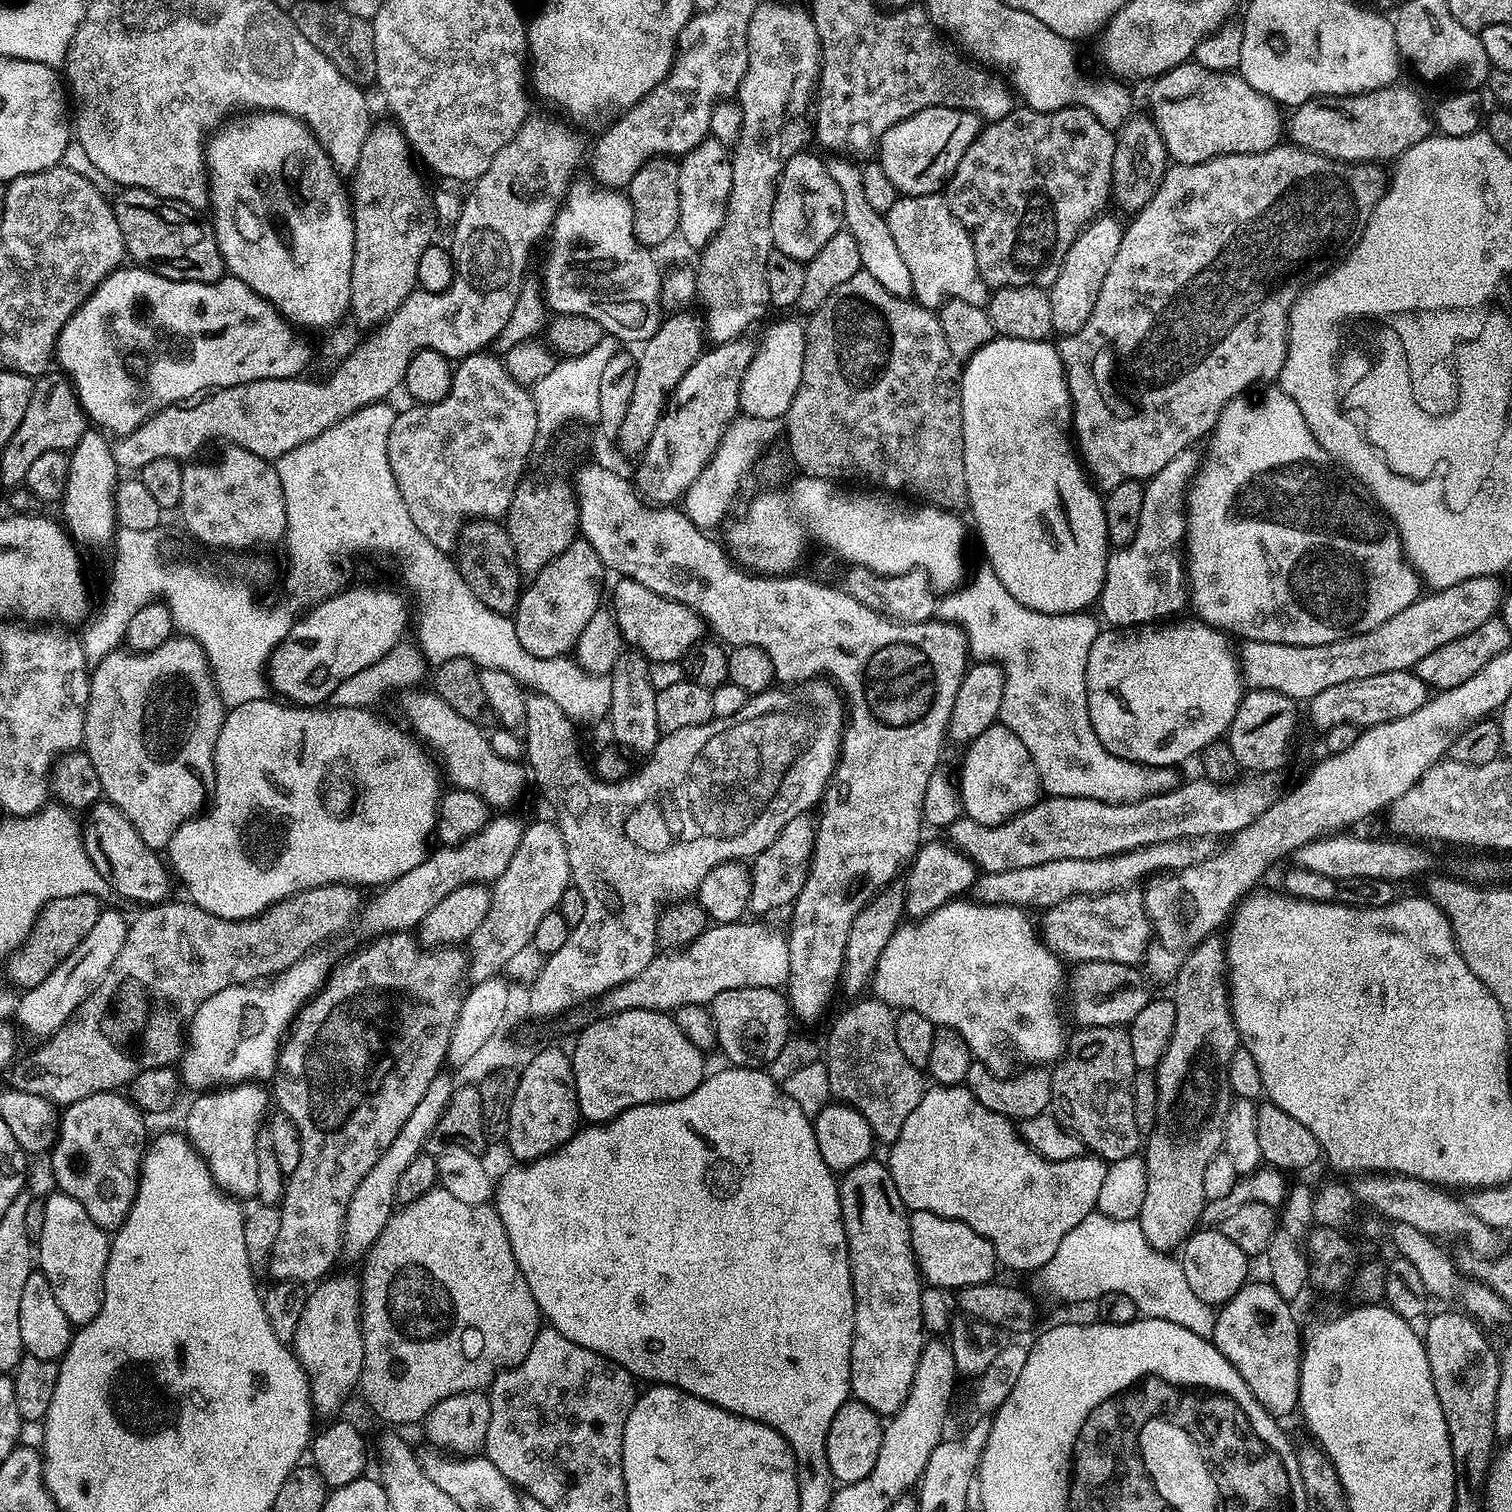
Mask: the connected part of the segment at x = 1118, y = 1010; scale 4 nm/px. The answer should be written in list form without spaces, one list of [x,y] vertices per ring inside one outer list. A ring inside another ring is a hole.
[[[1086,960],[1077,963],[1073,968],[1076,969],[1070,972],[1066,980],[1066,994],[1068,990],[1068,996],[1072,999],[1072,1012],[1076,1015],[1078,1022],[1077,1025],[1085,1028],[1127,1026],[1134,1018],[1138,1018],[1142,1006],[1148,1004],[1150,999],[1149,981],[1139,967],[1119,964],[1118,962]]]

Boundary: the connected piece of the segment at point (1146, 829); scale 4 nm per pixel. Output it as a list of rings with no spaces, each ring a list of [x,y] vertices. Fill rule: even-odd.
[[[1283,771],[1258,772],[1236,778],[1231,782],[1216,783],[1207,778],[1177,783],[1176,787],[1157,796],[1151,796],[1129,804],[1107,804],[1090,798],[1070,798],[1069,796],[1048,796],[1037,800],[1032,808],[1020,812],[1002,824],[986,826],[967,818],[955,820],[946,830],[947,837],[958,847],[980,872],[1001,872],[1018,870],[1022,866],[1042,866],[1042,862],[1055,860],[1094,860],[1103,856],[1116,856],[1123,852],[1146,849],[1152,844],[1168,841],[1185,841],[1186,836],[1231,837],[1241,832],[1250,822],[1254,822],[1274,802],[1278,802],[1286,791]]]

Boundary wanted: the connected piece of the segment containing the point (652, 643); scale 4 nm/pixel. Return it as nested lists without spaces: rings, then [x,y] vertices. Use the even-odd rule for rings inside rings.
[[[620,578],[615,582],[617,584],[612,592],[610,607],[616,614],[620,633],[629,645],[643,652],[649,661],[656,664],[683,661],[705,639],[706,624],[695,609],[662,598],[654,594],[654,590],[646,590],[646,586],[633,580]]]

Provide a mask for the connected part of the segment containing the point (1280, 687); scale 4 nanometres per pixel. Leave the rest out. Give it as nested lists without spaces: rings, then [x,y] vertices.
[[[1475,576],[1459,580],[1454,586],[1421,595],[1406,610],[1398,610],[1394,618],[1386,618],[1382,626],[1366,634],[1347,636],[1338,642],[1318,646],[1294,646],[1244,640],[1238,652],[1238,667],[1243,683],[1249,689],[1270,690],[1286,694],[1297,702],[1311,701],[1330,686],[1354,682],[1358,678],[1374,678],[1374,674],[1390,674],[1415,669],[1426,654],[1434,654],[1438,646],[1454,642],[1470,630],[1478,630],[1482,622],[1493,619],[1501,611],[1506,589],[1496,576]]]

